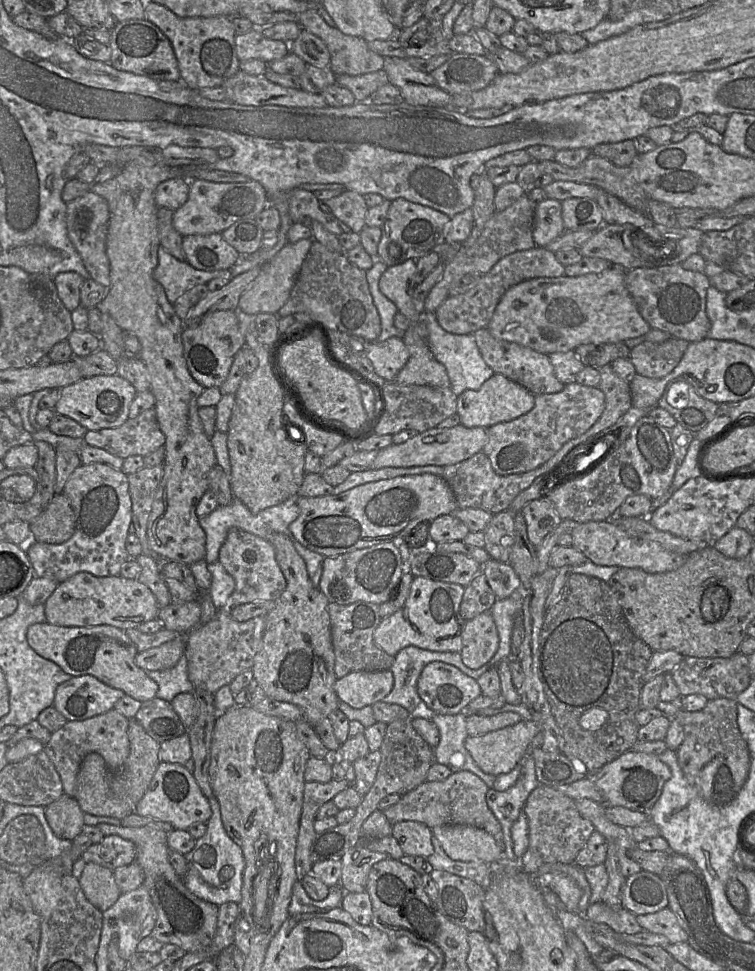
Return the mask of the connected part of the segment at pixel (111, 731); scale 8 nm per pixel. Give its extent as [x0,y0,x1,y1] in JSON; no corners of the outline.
[44,709,130,798]

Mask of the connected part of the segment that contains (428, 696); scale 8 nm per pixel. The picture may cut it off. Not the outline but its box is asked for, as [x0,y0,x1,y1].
[417,662,482,715]

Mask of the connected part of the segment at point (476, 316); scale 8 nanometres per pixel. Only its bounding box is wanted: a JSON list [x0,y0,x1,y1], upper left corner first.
[435,246,565,334]

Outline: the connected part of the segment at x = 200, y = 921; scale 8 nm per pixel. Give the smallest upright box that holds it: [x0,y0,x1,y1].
[96,824,219,953]

